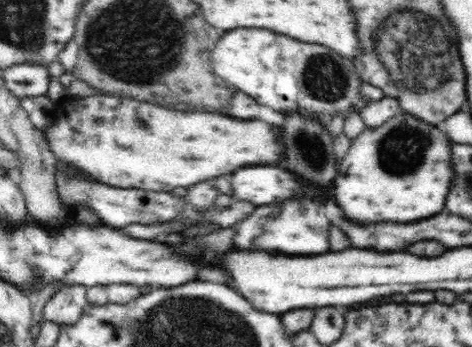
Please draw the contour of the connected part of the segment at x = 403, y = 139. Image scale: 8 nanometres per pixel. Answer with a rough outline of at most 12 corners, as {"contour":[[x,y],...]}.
{"contour":[[403,113],[352,140],[333,195],[357,223],[437,215],[451,139]]}

